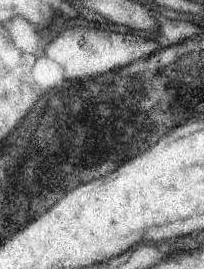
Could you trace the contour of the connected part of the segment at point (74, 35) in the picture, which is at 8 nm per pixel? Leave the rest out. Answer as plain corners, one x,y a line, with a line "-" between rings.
77,26
66,28
55,36
47,36
48,44
45,46
44,55
56,61
65,71
68,80
90,79
96,75
114,73
130,62
148,57
151,53
163,47
162,41
145,39
138,35
118,32
115,27
79,28

